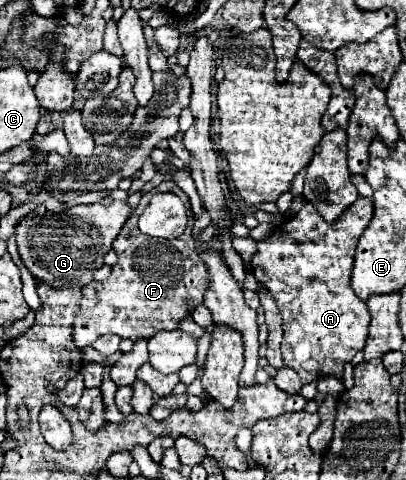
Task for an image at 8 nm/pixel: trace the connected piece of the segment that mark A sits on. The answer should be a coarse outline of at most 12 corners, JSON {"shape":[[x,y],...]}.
{"shape":[[371,199],[305,201],[257,243],[283,365],[341,377],[371,315],[351,287]]}

